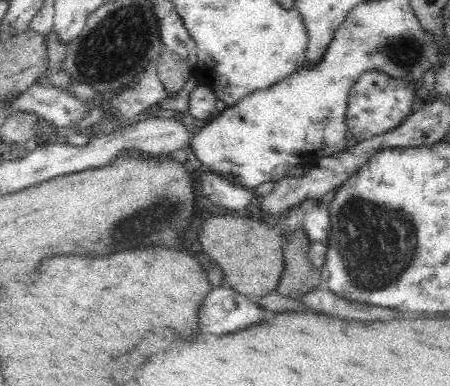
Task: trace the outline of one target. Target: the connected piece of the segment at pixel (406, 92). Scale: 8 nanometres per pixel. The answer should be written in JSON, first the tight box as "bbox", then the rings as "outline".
{"bbox":[347,72,414,142],"outline":[[[368,72],[356,80],[348,94],[347,131],[361,142],[395,130],[410,115],[414,86],[404,80],[394,80],[384,72]]]}

